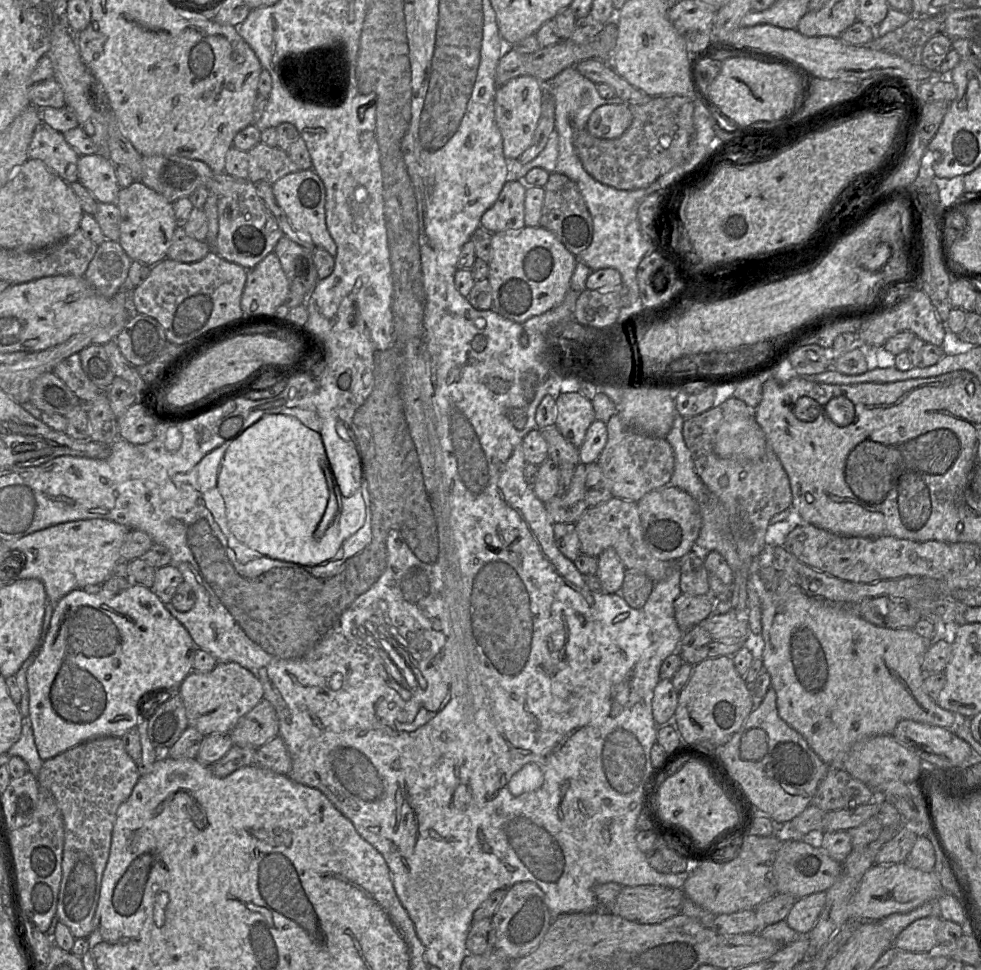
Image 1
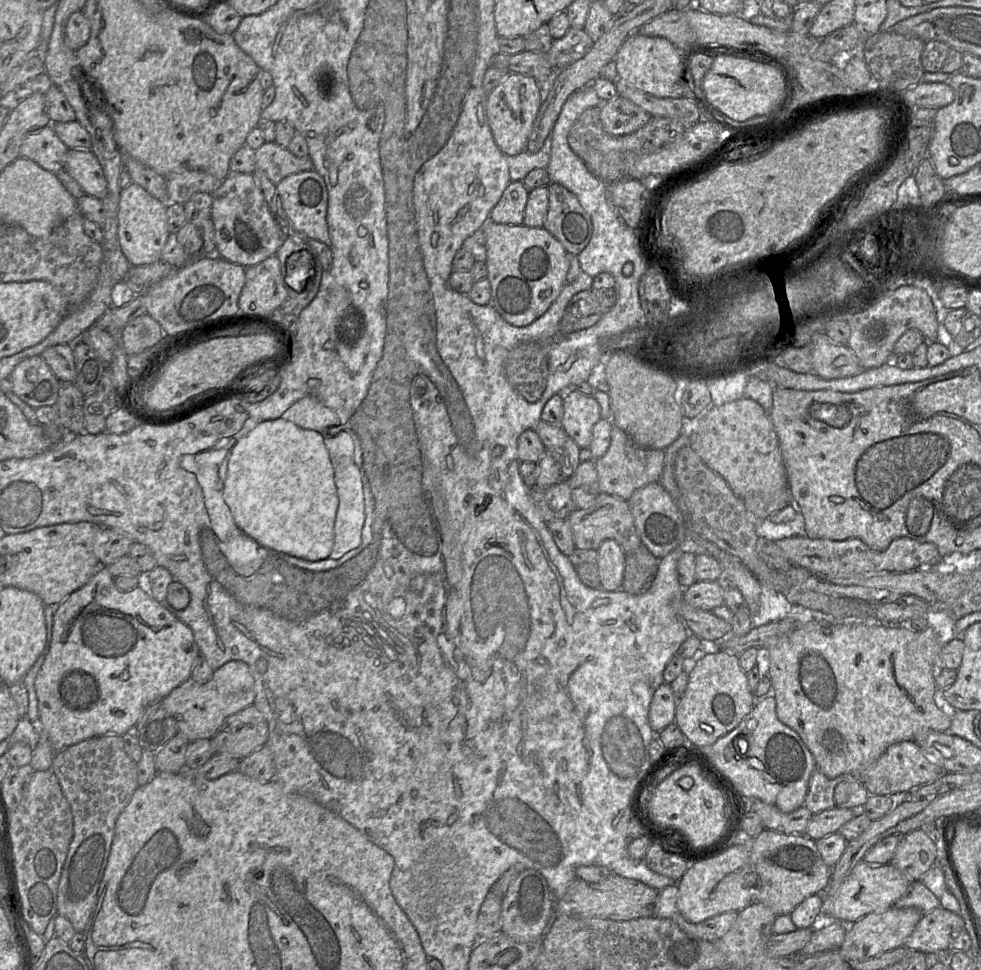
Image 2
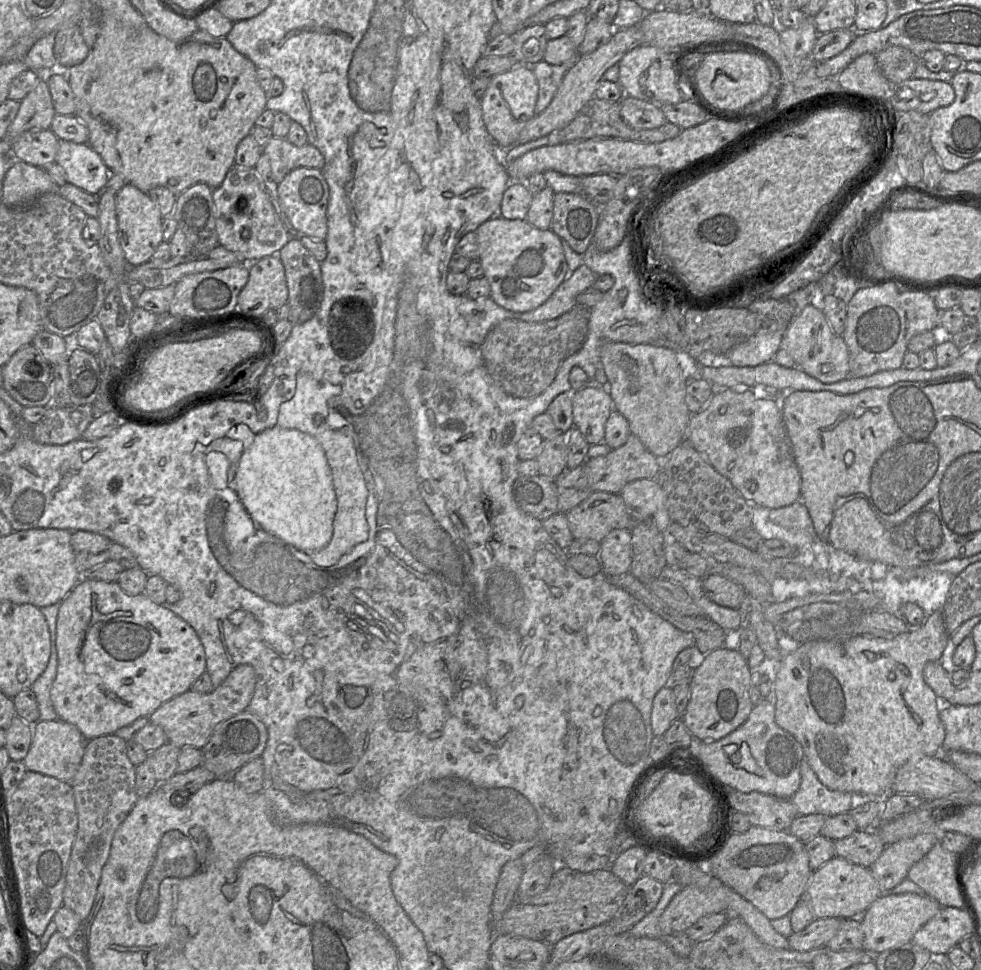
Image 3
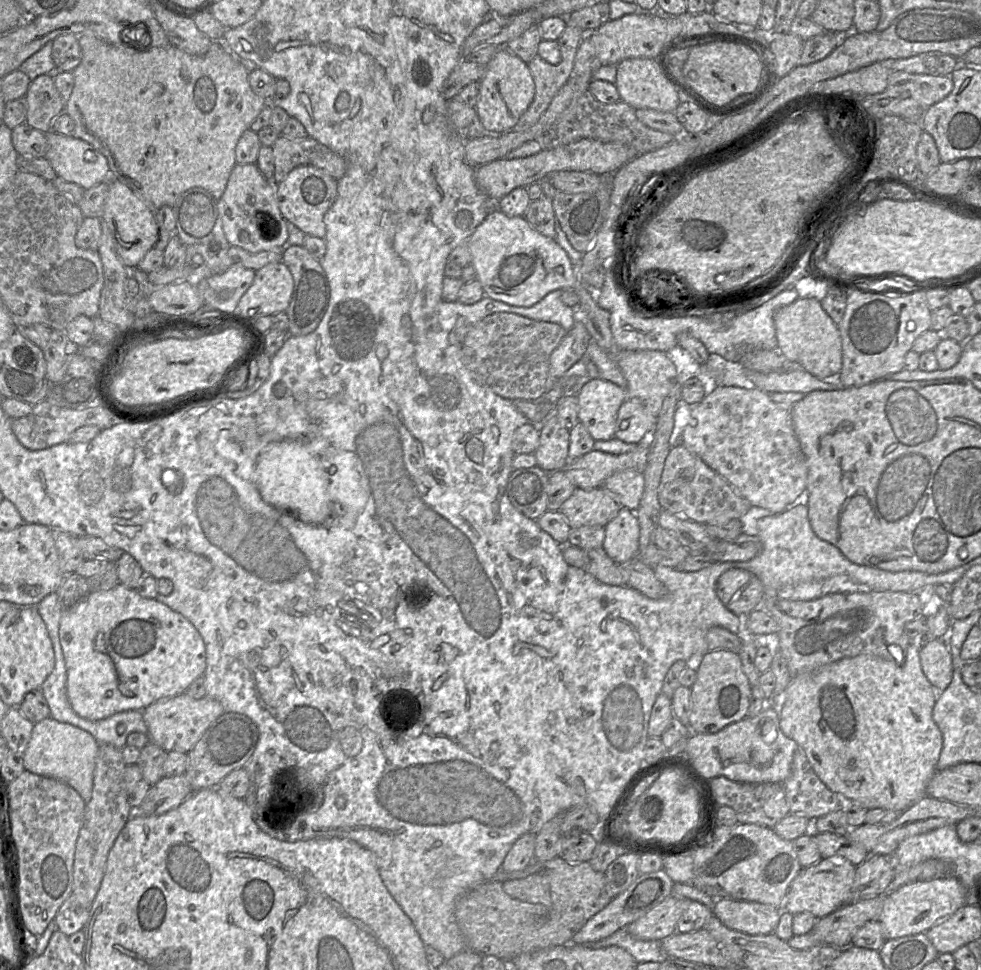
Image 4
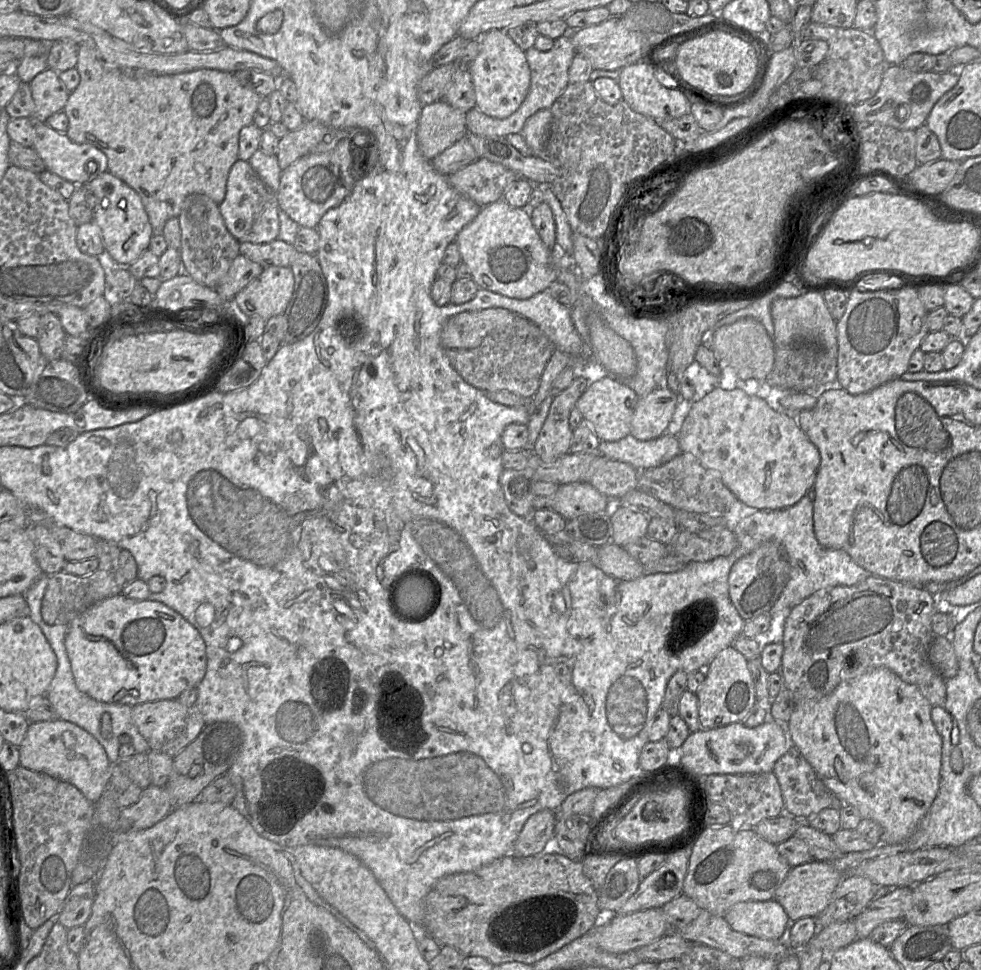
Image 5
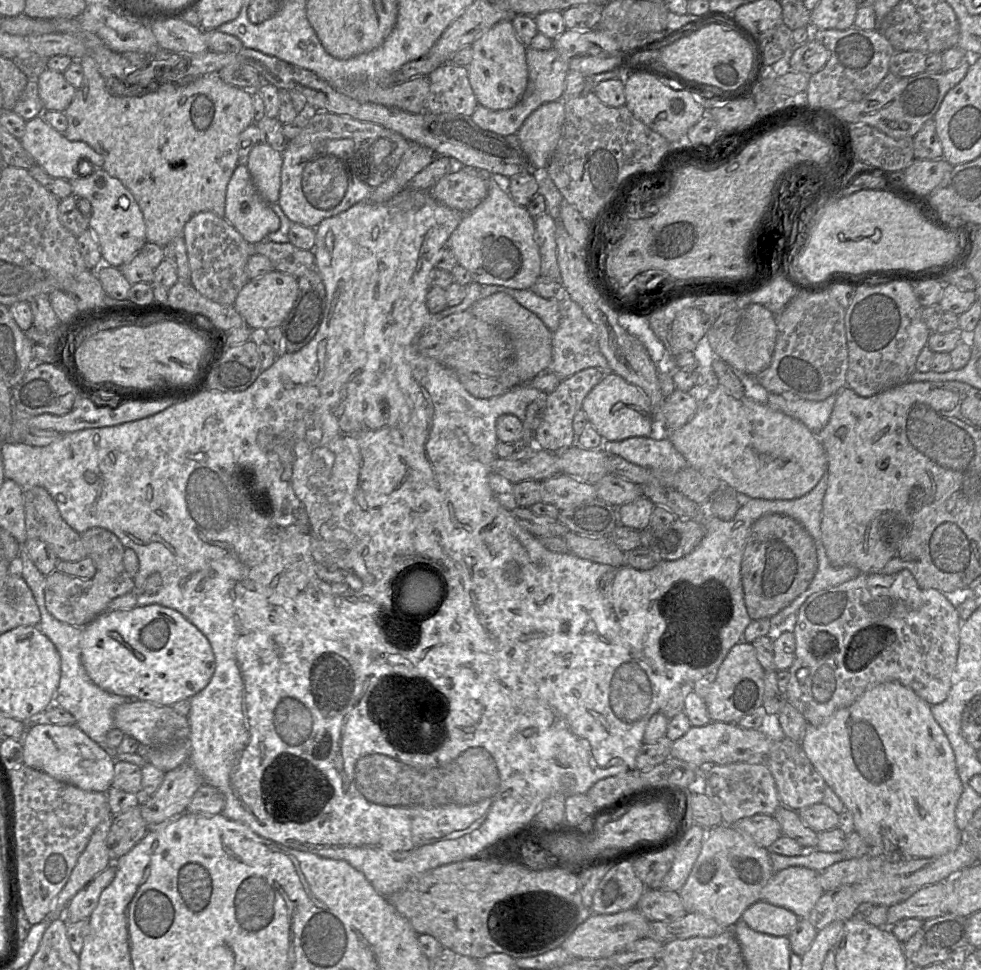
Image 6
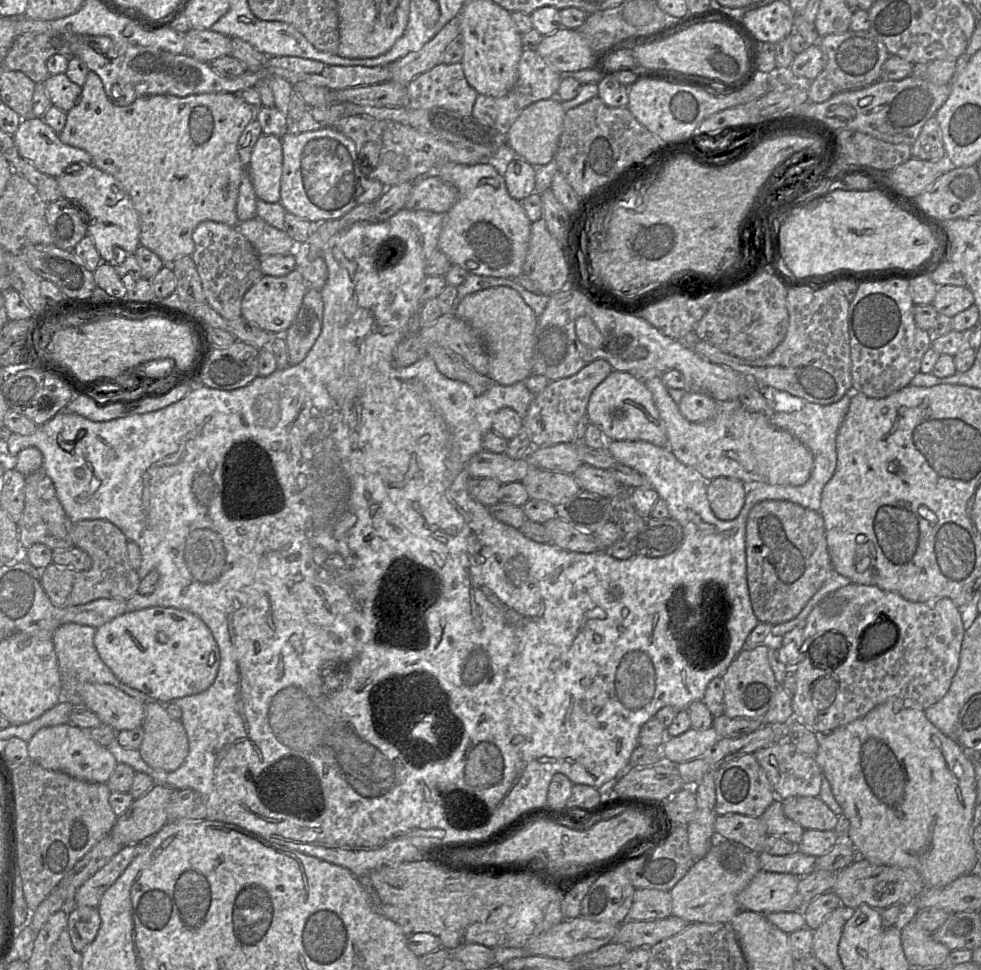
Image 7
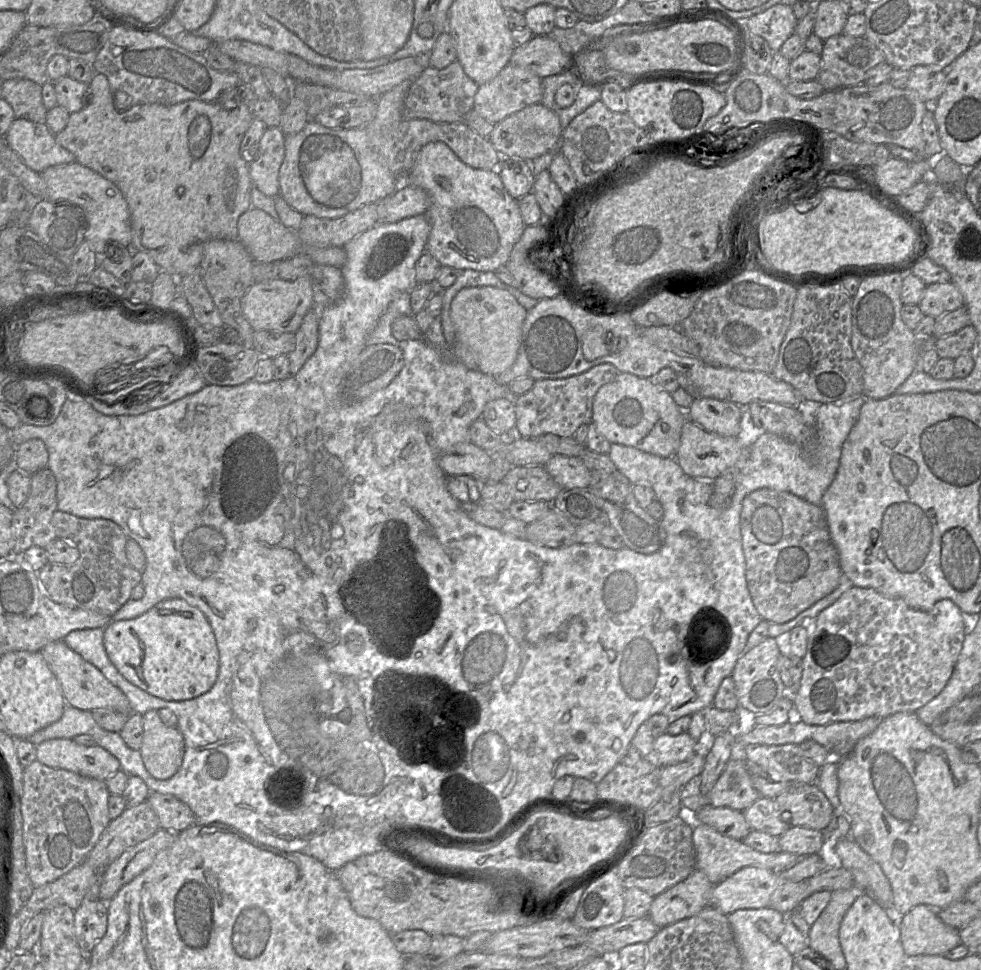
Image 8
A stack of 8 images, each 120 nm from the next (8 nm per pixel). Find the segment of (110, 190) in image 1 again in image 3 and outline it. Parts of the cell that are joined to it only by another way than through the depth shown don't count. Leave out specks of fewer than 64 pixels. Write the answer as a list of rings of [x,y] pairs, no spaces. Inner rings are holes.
[[[59,140],[55,162],[64,169],[68,183],[92,195],[100,195],[110,177],[100,155],[87,143]]]

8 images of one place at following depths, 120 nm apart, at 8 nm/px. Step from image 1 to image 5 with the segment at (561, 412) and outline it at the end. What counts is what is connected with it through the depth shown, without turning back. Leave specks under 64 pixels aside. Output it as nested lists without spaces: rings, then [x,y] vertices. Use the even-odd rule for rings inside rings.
[[[608,375],[590,383],[576,406],[600,441],[613,442],[630,435],[631,421],[639,396],[616,377]]]

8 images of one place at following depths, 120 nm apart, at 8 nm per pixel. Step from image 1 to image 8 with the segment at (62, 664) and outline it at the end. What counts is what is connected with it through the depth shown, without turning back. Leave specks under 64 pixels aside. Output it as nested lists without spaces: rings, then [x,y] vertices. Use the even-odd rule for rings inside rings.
[[[180,598],[161,601],[133,619],[110,621],[104,627],[103,643],[108,658],[126,680],[164,700],[196,698],[212,688],[219,673],[219,650],[208,619],[198,608]]]

